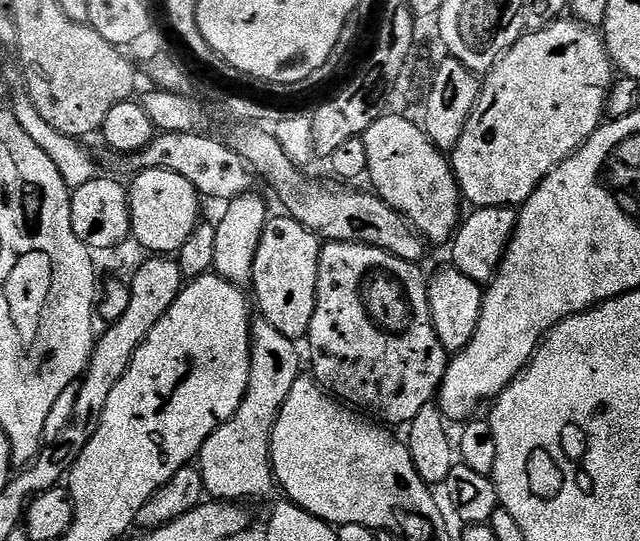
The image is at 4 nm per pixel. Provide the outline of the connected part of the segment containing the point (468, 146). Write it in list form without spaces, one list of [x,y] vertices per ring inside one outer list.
[[[559,18],[551,24],[538,26],[533,29],[535,32],[527,31],[519,40],[492,65],[489,72],[485,73],[481,81],[482,93],[478,96],[478,101],[473,110],[470,111],[468,122],[464,126],[464,134],[460,134],[460,142],[452,149],[452,167],[454,179],[458,181],[458,186],[463,197],[471,200],[474,208],[491,208],[500,206],[509,208],[511,206],[521,206],[526,203],[526,199],[538,189],[540,182],[553,168],[558,168],[569,156],[574,155],[584,142],[603,123],[606,112],[606,95],[610,92],[610,87],[614,84],[616,69],[610,60],[610,55],[606,49],[606,41],[597,27],[584,24],[581,20],[573,18]]]

